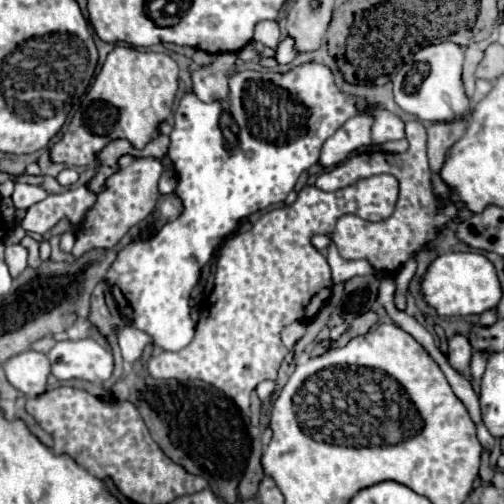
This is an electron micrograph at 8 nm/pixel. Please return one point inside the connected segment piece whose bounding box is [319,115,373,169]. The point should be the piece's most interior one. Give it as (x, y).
(354, 135)

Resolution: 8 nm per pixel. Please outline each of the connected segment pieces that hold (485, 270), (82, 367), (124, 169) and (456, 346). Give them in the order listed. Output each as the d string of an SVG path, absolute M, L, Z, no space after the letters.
M447 253L437 257L425 277L423 277L423 295L429 305L437 309L439 315L481 315L487 309L493 309L501 301L501 285L495 273L493 263L481 253Z
M93 339L59 341L49 353L51 373L59 379L105 381L113 373L113 355Z
M121 157L121 171L115 173L107 181L107 189L99 193L97 205L87 213L85 223L81 231L77 233L73 255L79 257L81 253L93 249L93 247L103 247L111 249L133 225L141 223L145 217L151 215L157 203L157 181L163 173L163 165L157 159L133 159L133 157Z
M455 335L449 339L449 351L447 351L447 361L449 365L459 373L465 375L469 369L469 361L471 361L473 349L469 345L469 339L465 335Z

